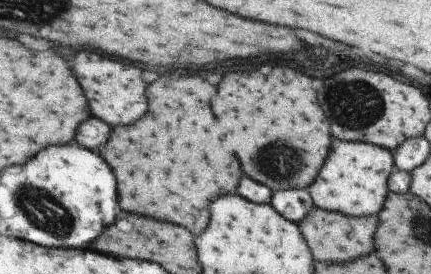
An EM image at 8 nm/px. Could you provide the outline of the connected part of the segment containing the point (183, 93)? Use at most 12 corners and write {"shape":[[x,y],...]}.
{"shape":[[200,75],[158,77],[100,157],[120,209],[200,235],[242,173]]}

